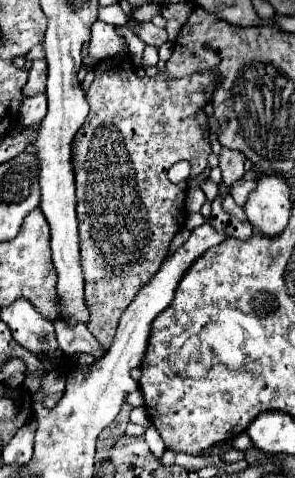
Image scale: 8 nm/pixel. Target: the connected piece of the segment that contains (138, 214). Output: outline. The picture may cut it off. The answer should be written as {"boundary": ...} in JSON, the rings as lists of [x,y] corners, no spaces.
{"boundary":[[[129,53],[103,59],[95,65],[95,81],[85,91],[91,105],[89,117],[77,131],[73,141],[73,167],[77,183],[77,219],[81,235],[81,265],[85,273],[85,299],[91,309],[89,331],[107,349],[113,343],[119,317],[139,293],[143,283],[157,273],[169,253],[171,239],[183,227],[187,209],[187,181],[171,183],[167,171],[177,161],[191,163],[191,177],[207,167],[211,141],[195,115],[209,103],[209,95],[217,89],[219,77],[213,71],[199,71],[187,77],[169,77],[167,71],[155,77],[137,77]]]}

